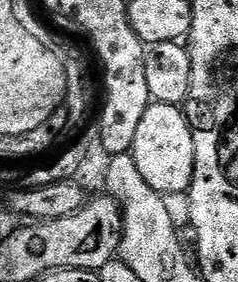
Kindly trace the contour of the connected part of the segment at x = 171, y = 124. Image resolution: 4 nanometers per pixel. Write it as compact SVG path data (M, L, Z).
M152 102L137 125L137 137L129 152L137 172L144 178L146 185L164 197L190 192L195 168L195 150L193 133L187 124L187 117L182 106L173 103Z

